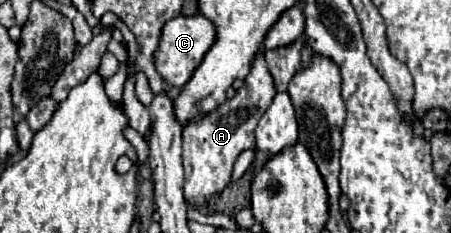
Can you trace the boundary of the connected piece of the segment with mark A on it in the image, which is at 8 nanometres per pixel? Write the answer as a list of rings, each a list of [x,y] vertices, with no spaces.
[[[263,52],[257,54],[253,66],[251,66],[251,72],[249,76],[245,78],[245,84],[241,90],[237,90],[235,98],[231,100],[225,100],[225,104],[221,104],[217,110],[213,110],[211,114],[199,118],[197,122],[189,124],[185,128],[185,142],[183,142],[183,170],[185,170],[185,200],[187,204],[195,206],[195,208],[207,208],[209,200],[213,194],[219,194],[223,192],[229,182],[231,182],[231,170],[233,170],[233,164],[237,160],[237,156],[247,150],[247,148],[255,148],[255,134],[253,130],[257,128],[257,122],[259,118],[263,116],[263,112],[269,108],[273,96],[275,96],[275,86],[273,86],[273,78],[265,66],[265,60],[263,60]]]

